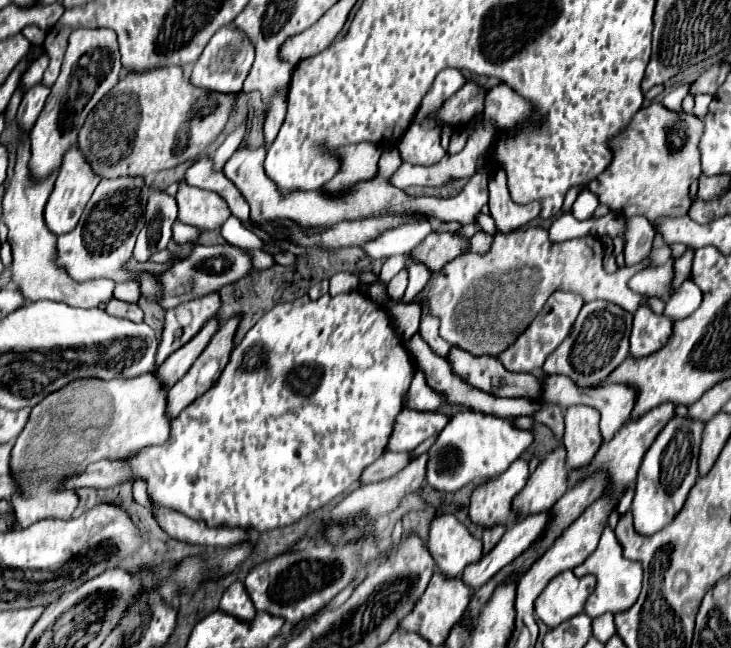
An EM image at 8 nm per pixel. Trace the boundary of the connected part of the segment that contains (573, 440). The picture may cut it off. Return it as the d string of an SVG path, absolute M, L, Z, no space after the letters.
M572 405L564 411L564 421L566 431L562 443L568 453L568 465L572 469L584 467L602 445L598 429L600 413L588 405Z

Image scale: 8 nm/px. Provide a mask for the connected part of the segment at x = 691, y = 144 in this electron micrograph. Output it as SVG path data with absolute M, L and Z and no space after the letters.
M650 103L636 113L636 119L628 129L628 133L612 143L612 147L616 147L616 157L608 171L588 183L588 189L598 195L602 205L624 217L642 213L656 223L658 217L664 215L686 215L692 205L690 185L702 175L698 143L704 131L704 121L692 113L676 113L668 111L662 103Z

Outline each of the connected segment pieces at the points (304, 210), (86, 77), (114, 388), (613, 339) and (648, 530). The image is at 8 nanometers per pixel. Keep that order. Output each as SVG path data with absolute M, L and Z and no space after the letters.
M396 147L384 149L378 161L378 173L368 181L354 183L348 191L340 191L336 195L326 193L324 189L318 191L288 191L282 193L278 185L264 173L264 153L266 149L238 149L224 165L222 173L238 187L244 199L250 205L250 221L256 223L260 229L272 235L274 233L288 233L288 227L280 227L280 221L292 221L300 229L326 229L334 227L342 221L356 221L368 217L382 217L382 215L422 215L428 219L438 221L458 221L460 225L476 223L478 213L482 211L480 195L488 195L488 175L476 173L468 185L456 197L442 199L442 197L412 197L406 191L394 187L390 177L402 164L399 150Z
M76 29L68 39L68 51L64 55L62 71L52 91L46 99L46 105L30 129L32 157L30 157L30 177L42 181L56 173L62 165L64 153L76 145L80 127L86 121L86 115L94 105L118 83L120 75L120 53L116 33L112 29Z
M152 373L110 381L94 377L74 379L50 393L32 407L30 419L10 455L12 479L18 483L10 501L20 527L28 527L40 519L70 519L80 503L76 489L64 489L70 477L76 477L94 461L126 457L142 447L160 445L168 439L168 433L166 391Z
M608 301L584 303L580 315L564 343L544 363L544 373L568 375L580 387L592 387L600 383L612 369L616 369L628 357L628 337L632 329L632 313Z
M674 415L646 451L638 471L636 495L632 501L634 527L640 535L652 535L660 531L660 527L664 527L682 509L688 491L698 479L698 455L702 433L702 421L690 419L688 415Z

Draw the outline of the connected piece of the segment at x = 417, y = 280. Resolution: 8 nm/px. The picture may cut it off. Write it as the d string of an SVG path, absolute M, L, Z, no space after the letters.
M410 253L405 256L404 269L406 269L408 275L410 275L410 283L408 283L408 289L406 289L406 293L404 293L404 299L410 301L410 299L412 299L412 297L414 297L414 295L428 283L432 271L430 271L424 263L412 259Z

